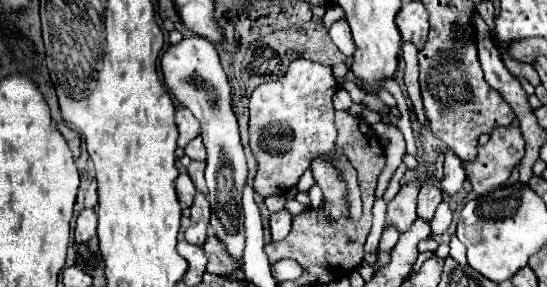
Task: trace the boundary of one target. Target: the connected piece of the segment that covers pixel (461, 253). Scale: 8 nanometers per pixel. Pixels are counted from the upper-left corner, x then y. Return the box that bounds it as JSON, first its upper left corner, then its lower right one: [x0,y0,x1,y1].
[449,235,467,265]

